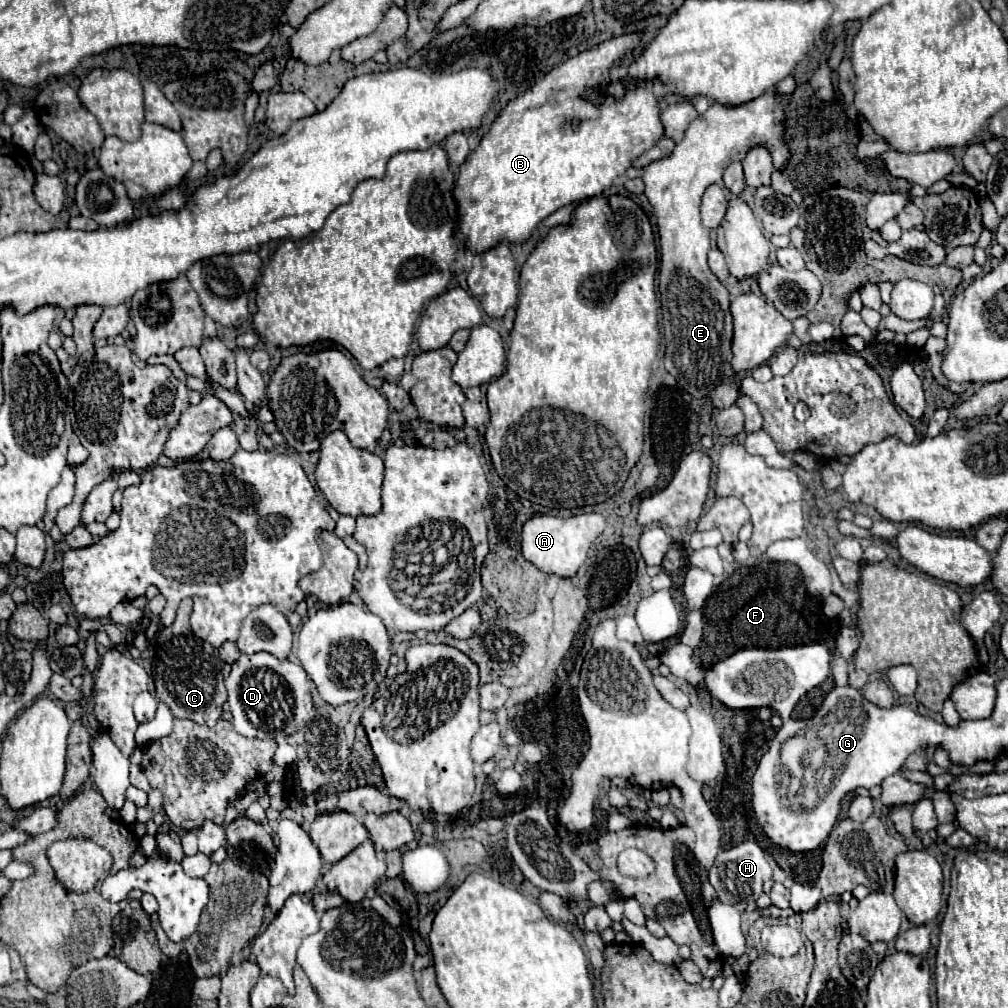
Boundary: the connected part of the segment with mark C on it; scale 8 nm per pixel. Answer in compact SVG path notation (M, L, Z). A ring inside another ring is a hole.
M183 599L177 609L177 619L171 627L159 631L157 651L153 659L153 679L155 679L155 695L163 701L175 717L191 719L195 723L205 723L213 727L221 717L221 705L227 701L227 689L223 685L223 661L215 647L195 637L189 625L191 617L191 599Z

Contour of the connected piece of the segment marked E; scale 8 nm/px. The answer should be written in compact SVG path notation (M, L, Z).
M765 93L755 101L749 101L739 107L723 107L713 103L703 115L699 115L691 127L685 131L681 143L675 145L673 153L665 159L653 161L643 169L645 197L653 205L653 213L657 217L659 229L659 247L661 247L661 263L659 263L659 291L661 291L661 307L663 307L663 333L665 333L665 369L679 381L679 385L689 391L693 397L711 397L717 409L731 407L741 395L735 389L735 373L731 369L731 313L729 313L729 291L719 283L719 279L709 271L707 253L711 245L709 231L701 225L699 205L705 189L713 183L721 183L721 175L731 161L741 161L747 151L755 145L767 145L771 149L773 165L782 169L789 161L789 149L783 141L783 123L785 123L785 107L789 95Z

